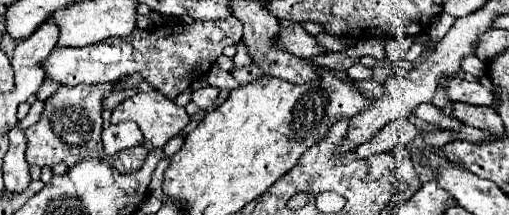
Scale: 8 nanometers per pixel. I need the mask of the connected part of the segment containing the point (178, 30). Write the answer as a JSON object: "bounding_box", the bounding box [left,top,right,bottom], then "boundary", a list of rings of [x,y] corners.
{"bounding_box":[44,17,242,99],"boundary":[[[226,17],[218,21],[194,21],[192,25],[178,23],[174,27],[158,27],[150,31],[140,31],[134,29],[132,35],[126,37],[108,37],[96,45],[86,45],[86,47],[54,47],[48,59],[44,61],[44,73],[48,79],[60,83],[60,85],[78,85],[78,83],[112,83],[124,75],[130,73],[140,73],[144,81],[148,81],[152,87],[156,87],[162,95],[168,99],[176,99],[184,89],[192,85],[194,75],[200,75],[200,69],[210,69],[212,63],[222,55],[226,45],[236,45],[242,39],[242,25],[236,17]]]}

